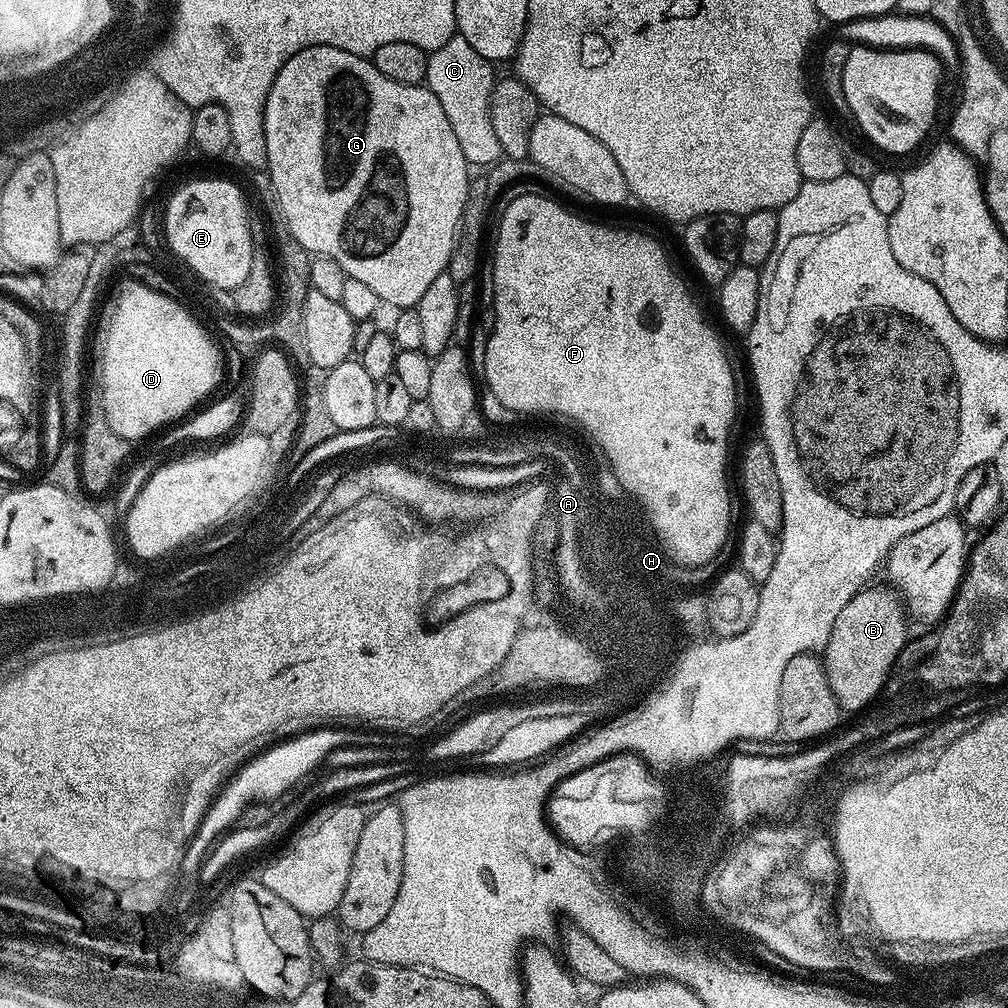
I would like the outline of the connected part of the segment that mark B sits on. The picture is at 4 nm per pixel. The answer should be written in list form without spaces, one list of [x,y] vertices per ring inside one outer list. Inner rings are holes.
[[[872,587],[861,588],[842,610],[838,610],[828,643],[822,649],[822,663],[830,690],[834,690],[834,698],[845,713],[866,707],[880,691],[885,691],[884,683],[910,640],[901,597],[891,587]]]

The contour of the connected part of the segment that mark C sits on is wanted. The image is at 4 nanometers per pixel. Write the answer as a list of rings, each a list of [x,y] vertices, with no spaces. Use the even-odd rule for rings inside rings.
[[[459,34],[452,36],[446,46],[431,53],[428,58],[428,78],[426,86],[442,102],[442,110],[446,110],[446,118],[450,118],[450,126],[454,126],[454,135],[458,138],[458,146],[462,146],[462,154],[469,165],[484,164],[491,166],[501,159],[500,142],[502,136],[496,132],[492,121],[492,88],[498,81],[497,74],[492,73],[493,61],[482,58],[466,38]]]

